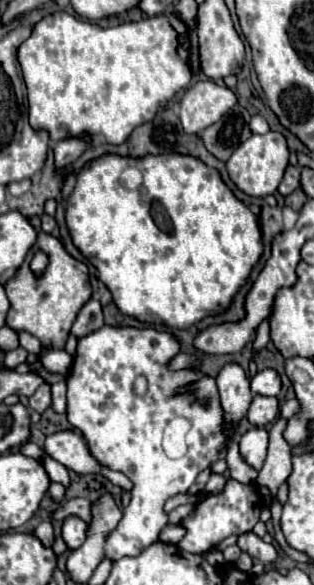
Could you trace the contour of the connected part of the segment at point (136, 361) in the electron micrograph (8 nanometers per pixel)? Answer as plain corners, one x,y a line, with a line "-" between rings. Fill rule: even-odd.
104,326
78,340
78,352
68,376
68,422
84,434
92,456
102,466
122,472
134,482
134,488
130,492
130,504
124,508
122,520
106,542
106,558
110,558
112,562
124,556
138,556
142,550
146,550
146,546
154,544
158,540
160,530
168,524
168,514
164,511
166,500
170,496
176,496
178,492
186,492
196,480
198,472
214,464
218,458
226,456
226,430
222,428
222,408
216,390
216,380
192,370
170,372
166,364
178,352
178,340
172,334
158,332
154,328
138,330
-
138,376
146,376
148,380
148,390
144,396
136,396
132,390
132,384
-
142,432
158,434
154,434
154,438
150,440
144,440
-
134,454
136,460
142,460
144,464
138,466
142,468
142,476
138,476
138,480
134,478

